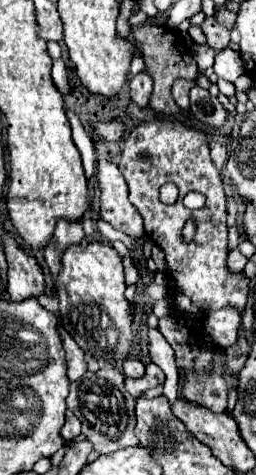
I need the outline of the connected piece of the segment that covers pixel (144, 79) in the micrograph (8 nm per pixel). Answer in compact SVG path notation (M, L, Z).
M141 70L139 74L135 74L129 80L129 88L131 88L131 100L135 104L139 104L139 106L149 104L149 96L151 96L151 90L153 90L153 80L145 70Z

